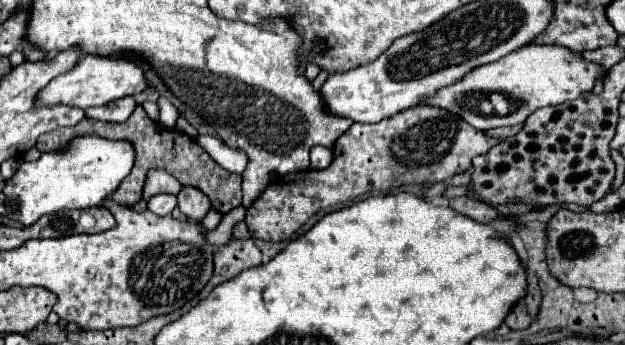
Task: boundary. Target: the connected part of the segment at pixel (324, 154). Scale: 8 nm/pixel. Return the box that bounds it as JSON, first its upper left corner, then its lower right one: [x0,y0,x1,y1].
[310,146,332,168]

